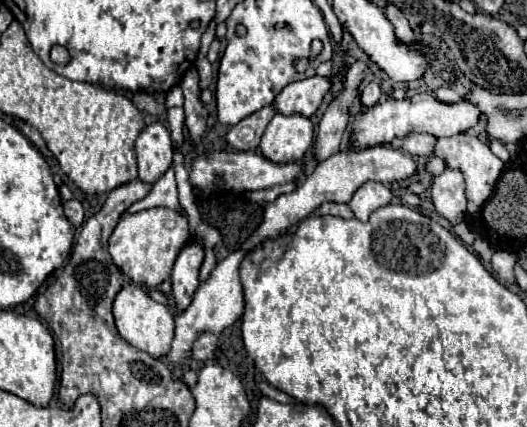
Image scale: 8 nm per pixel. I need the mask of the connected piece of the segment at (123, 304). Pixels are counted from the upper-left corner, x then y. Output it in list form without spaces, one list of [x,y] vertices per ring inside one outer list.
[[[123,285],[121,291],[117,293],[115,301],[113,301],[113,315],[115,315],[115,325],[119,329],[119,335],[131,343],[133,347],[147,351],[153,357],[165,357],[169,353],[171,341],[173,341],[173,333],[175,333],[175,323],[173,323],[173,313],[153,301],[141,285]]]

